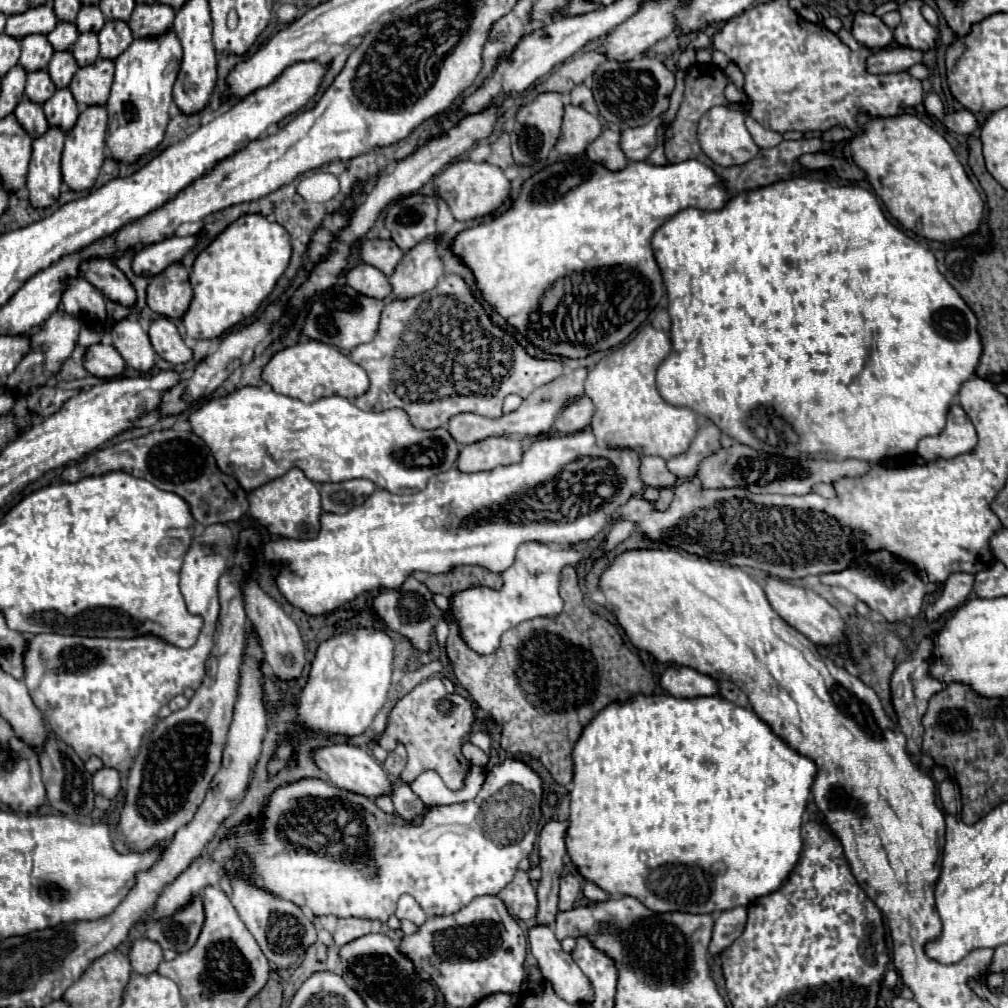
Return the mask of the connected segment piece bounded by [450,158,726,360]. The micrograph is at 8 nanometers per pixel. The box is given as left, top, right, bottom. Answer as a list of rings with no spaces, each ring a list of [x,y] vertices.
[[[588,158],[556,162],[530,176],[510,208],[490,222],[462,230],[452,242],[452,254],[470,268],[484,300],[510,326],[538,350],[560,358],[586,358],[626,340],[660,302],[662,274],[654,260],[650,238],[668,216],[684,208],[720,210],[726,190],[712,168],[698,160],[652,166],[630,162],[620,172],[610,172]]]

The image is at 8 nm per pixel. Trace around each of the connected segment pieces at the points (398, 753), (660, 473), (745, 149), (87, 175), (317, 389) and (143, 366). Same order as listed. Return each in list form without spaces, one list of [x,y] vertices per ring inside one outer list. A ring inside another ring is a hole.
[[[398,744],[396,748],[388,754],[388,758],[384,760],[382,768],[386,770],[386,774],[388,774],[390,778],[398,778],[400,772],[404,770],[404,766],[406,766],[406,750],[404,750],[402,744]]]
[[[658,456],[642,458],[640,476],[646,482],[646,486],[652,486],[652,488],[672,488],[678,484],[678,478],[666,468],[666,460]]]
[[[714,106],[700,118],[698,142],[704,150],[704,154],[712,162],[716,162],[720,166],[740,166],[740,164],[750,162],[758,154],[760,148],[754,144],[752,136],[748,134],[748,130],[744,126],[744,118],[746,118],[744,110],[730,110],[726,106]]]
[[[86,106],[82,108],[74,128],[66,132],[66,144],[62,152],[62,178],[70,186],[70,190],[90,190],[96,182],[100,166],[104,162],[104,136],[108,126],[108,110],[106,106]]]
[[[298,342],[284,350],[278,350],[262,370],[262,380],[270,384],[270,388],[278,394],[298,398],[302,402],[316,402],[324,396],[344,396],[354,400],[368,390],[368,376],[364,368],[354,364],[348,356],[344,356],[338,348],[322,344],[322,342]]]
[[[122,318],[110,328],[112,346],[120,352],[128,366],[140,372],[148,372],[156,362],[156,352],[136,318]]]

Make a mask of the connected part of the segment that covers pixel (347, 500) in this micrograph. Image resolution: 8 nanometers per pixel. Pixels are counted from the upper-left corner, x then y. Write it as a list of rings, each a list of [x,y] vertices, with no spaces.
[[[348,480],[338,484],[320,484],[320,498],[324,512],[344,514],[354,506],[360,506],[376,486],[370,480]]]

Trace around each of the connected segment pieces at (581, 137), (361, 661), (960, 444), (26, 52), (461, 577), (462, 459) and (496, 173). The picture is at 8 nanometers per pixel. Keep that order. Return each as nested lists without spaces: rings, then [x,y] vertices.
[[[568,104],[564,108],[564,122],[562,122],[562,134],[558,138],[556,150],[560,154],[582,154],[590,142],[594,142],[600,132],[602,124],[596,116],[588,114],[584,108]]]
[[[354,628],[322,642],[300,696],[300,722],[316,732],[362,734],[386,702],[392,682],[394,648],[396,642],[380,628]]]
[[[952,404],[946,416],[946,426],[938,436],[926,436],[918,442],[916,454],[924,460],[936,458],[954,458],[958,454],[966,454],[976,446],[976,432],[960,408],[960,404]]]
[[[28,34],[20,40],[20,46],[22,46],[22,56],[20,56],[18,64],[26,72],[46,68],[46,64],[50,62],[50,56],[54,52],[52,44],[48,42],[48,38],[44,34]]]
[[[460,566],[448,574],[438,574],[438,576],[424,574],[424,572],[414,572],[412,576],[424,582],[432,592],[444,594],[448,600],[452,600],[458,592],[474,586],[486,586],[494,590],[502,588],[502,576],[488,572],[486,568],[480,566]]]
[[[518,436],[512,438],[486,438],[470,446],[462,446],[458,454],[460,472],[482,472],[496,466],[514,464],[522,458],[522,442]]]
[[[466,158],[466,160],[456,160],[448,164],[442,172],[438,172],[434,176],[434,190],[448,204],[456,220],[472,220],[494,212],[508,196],[510,182],[506,180],[504,172],[498,166],[492,166],[488,162],[476,164],[470,158]]]

